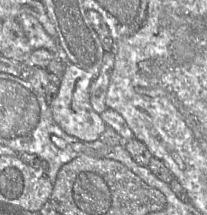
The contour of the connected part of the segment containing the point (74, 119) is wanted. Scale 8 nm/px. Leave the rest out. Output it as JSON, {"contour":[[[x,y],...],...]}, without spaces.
{"contour":[[[66,62],[58,94],[50,104],[53,119],[61,129],[66,134],[76,137],[84,142],[98,140],[107,126],[100,114],[96,113],[90,104],[89,88],[93,79],[94,78],[88,72],[70,62]]]}

